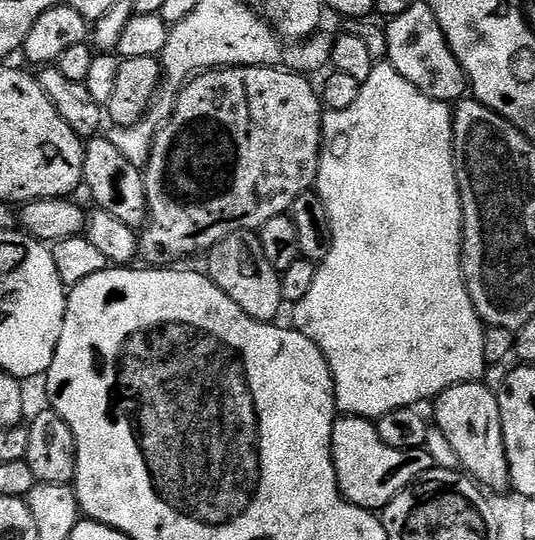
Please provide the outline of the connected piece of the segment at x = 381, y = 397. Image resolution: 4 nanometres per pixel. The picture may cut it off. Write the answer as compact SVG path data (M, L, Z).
M389 63L381 66L380 77L381 73L382 85L374 85L375 83L363 84L360 95L356 95L356 103L352 103L352 107L348 107L344 111L332 109L323 112L322 154L320 155L316 192L321 197L324 207L328 207L328 219L332 227L332 243L330 244L328 255L318 265L316 283L312 283L312 291L308 291L308 295L304 295L304 299L300 299L293 306L294 321L292 321L293 328L303 333L308 339L312 339L312 343L316 343L316 347L320 347L320 351L326 356L326 361L330 364L330 374L334 376L334 404L337 412L347 417L364 417L367 419L383 417L384 415L388 415L388 411L421 406L421 401L427 400L426 402L429 402L431 399L437 397L439 393L442 393L453 385L463 385L469 381L481 382L485 378L482 376L485 375L486 369L488 370L488 362L484 359L484 335L486 334L486 329L484 328L482 318L478 316L472 299L468 295L466 281L462 277L462 200L460 199L458 180L456 179L456 167L454 166L454 115L451 106L445 101L432 99L428 95L424 95L416 87L412 87L412 83L408 83L408 79L404 79L404 75L400 75L400 71L393 69Z

